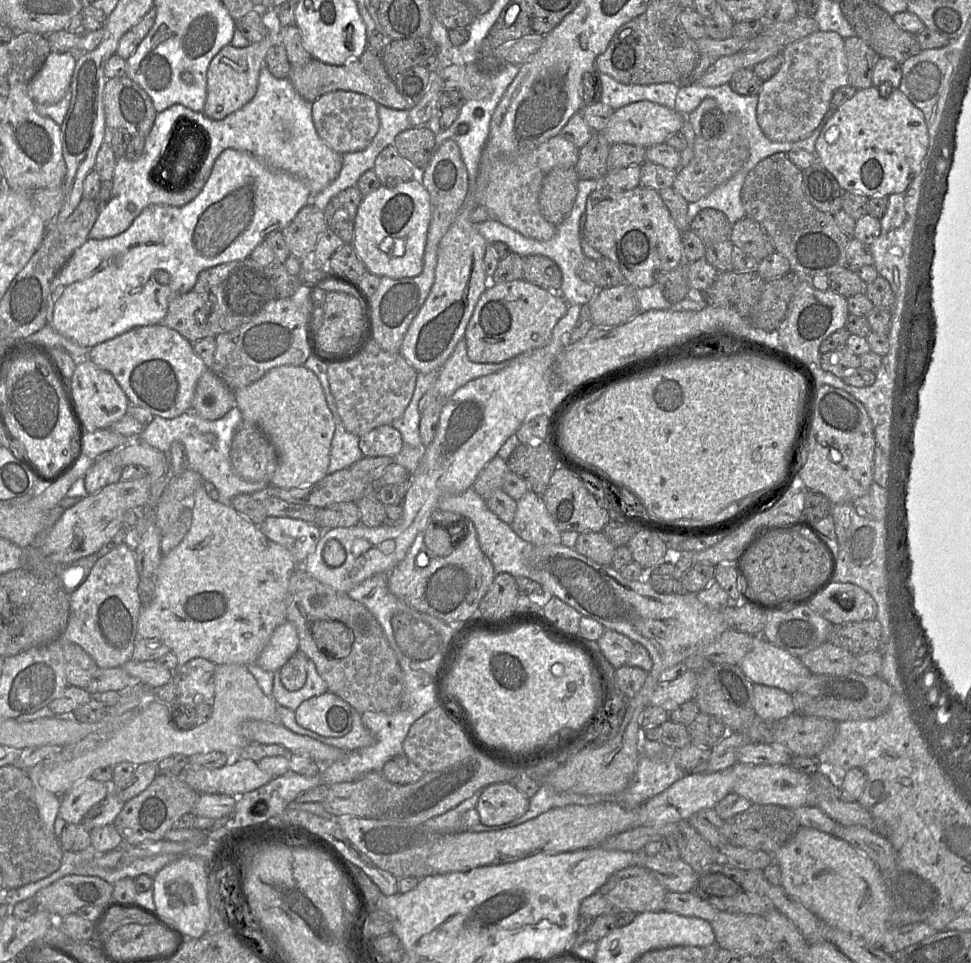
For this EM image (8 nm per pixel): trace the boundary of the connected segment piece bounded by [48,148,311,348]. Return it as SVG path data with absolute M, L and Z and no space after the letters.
M231 148L225 149L216 159L211 175L203 189L192 201L181 207L150 205L142 210L131 226L123 233L105 239L88 239L82 246L77 248L51 284L53 311L48 324L55 331L77 344L91 348L135 327L162 323L167 314L170 301L178 295L189 292L195 286L199 273L219 264L250 257L256 246L265 240L270 233L281 232L310 201L311 193L306 184L299 178L285 171L267 167L248 152Z

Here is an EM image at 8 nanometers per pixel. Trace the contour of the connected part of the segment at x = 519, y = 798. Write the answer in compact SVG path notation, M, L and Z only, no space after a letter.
M500 782L483 789L475 809L481 824L499 826L521 817L529 806L530 799L512 782Z

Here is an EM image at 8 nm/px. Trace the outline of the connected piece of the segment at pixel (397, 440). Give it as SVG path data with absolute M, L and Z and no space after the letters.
M382 425L361 436L359 446L365 457L395 458L401 452L404 441L398 429L392 425Z

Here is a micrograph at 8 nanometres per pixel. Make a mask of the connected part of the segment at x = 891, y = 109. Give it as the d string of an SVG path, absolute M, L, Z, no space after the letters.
M870 86L858 89L834 111L815 142L814 153L846 192L871 198L903 192L919 174L927 146L928 131L922 111L899 89L894 89L889 98L883 98L877 87Z

